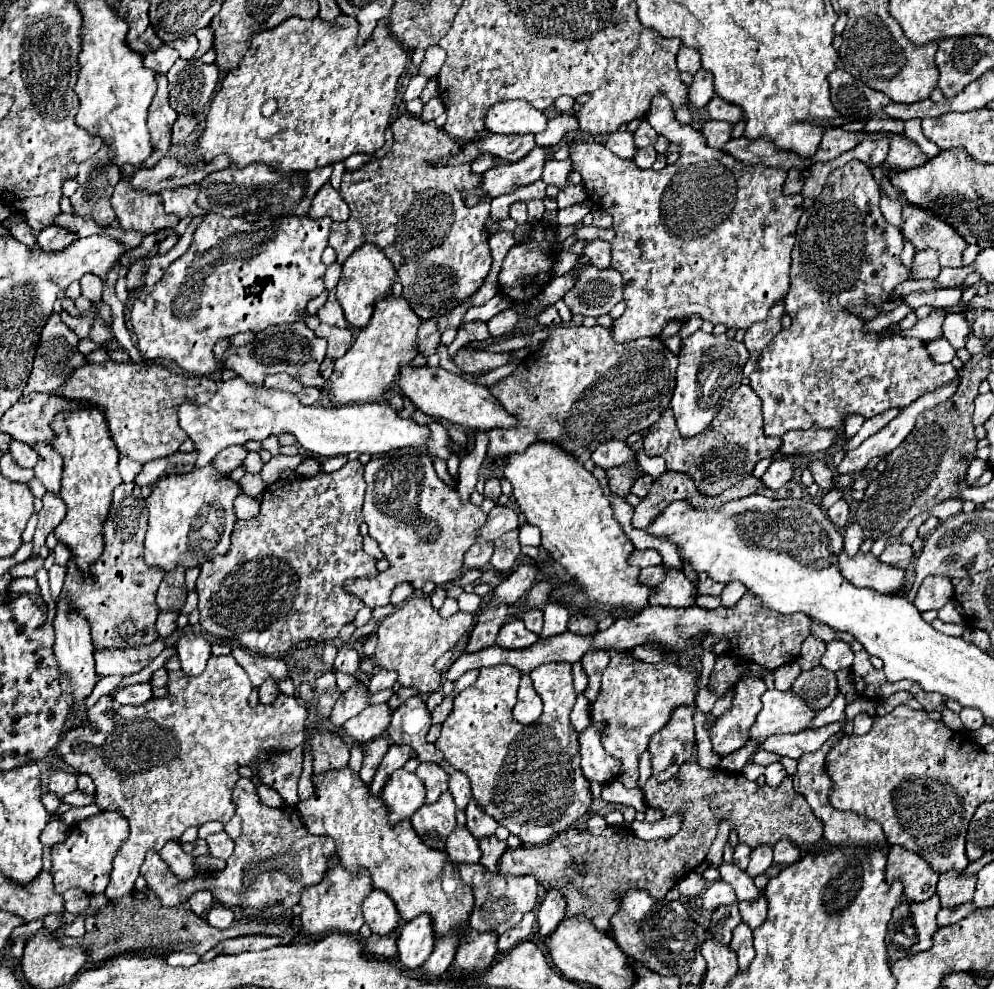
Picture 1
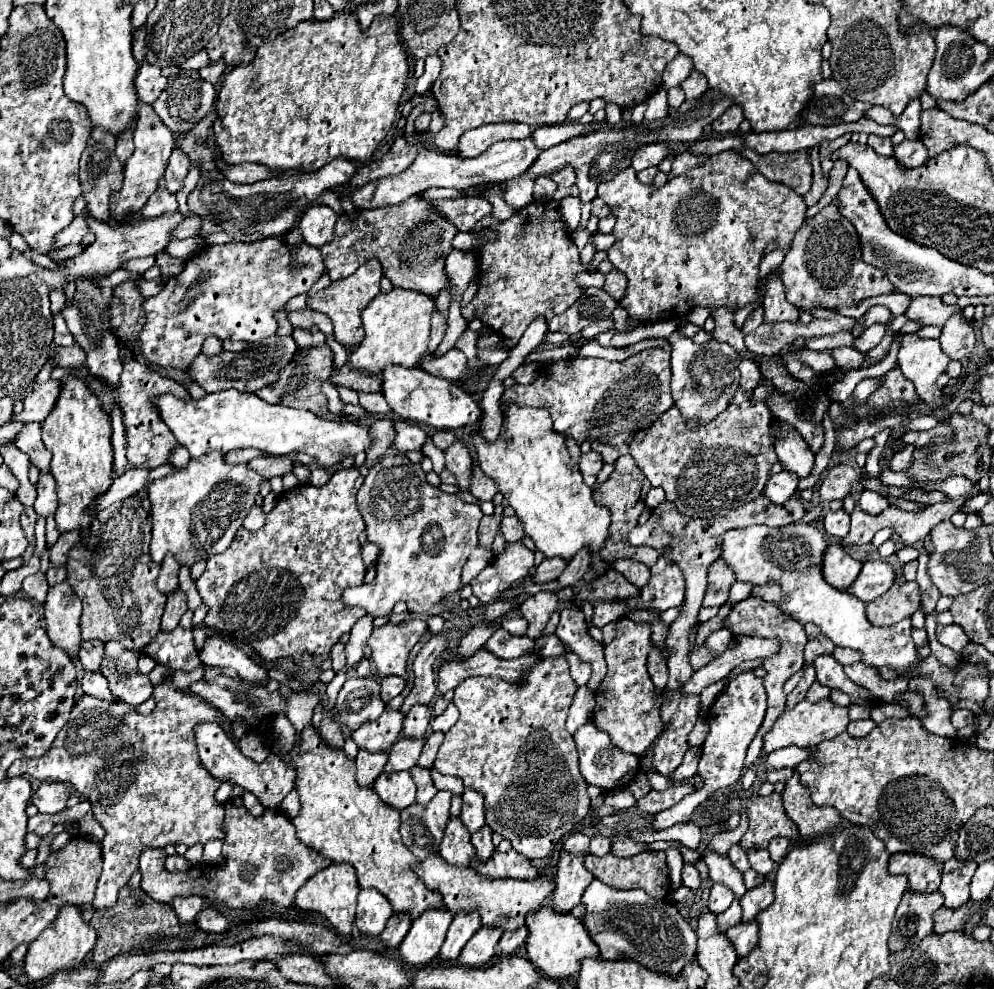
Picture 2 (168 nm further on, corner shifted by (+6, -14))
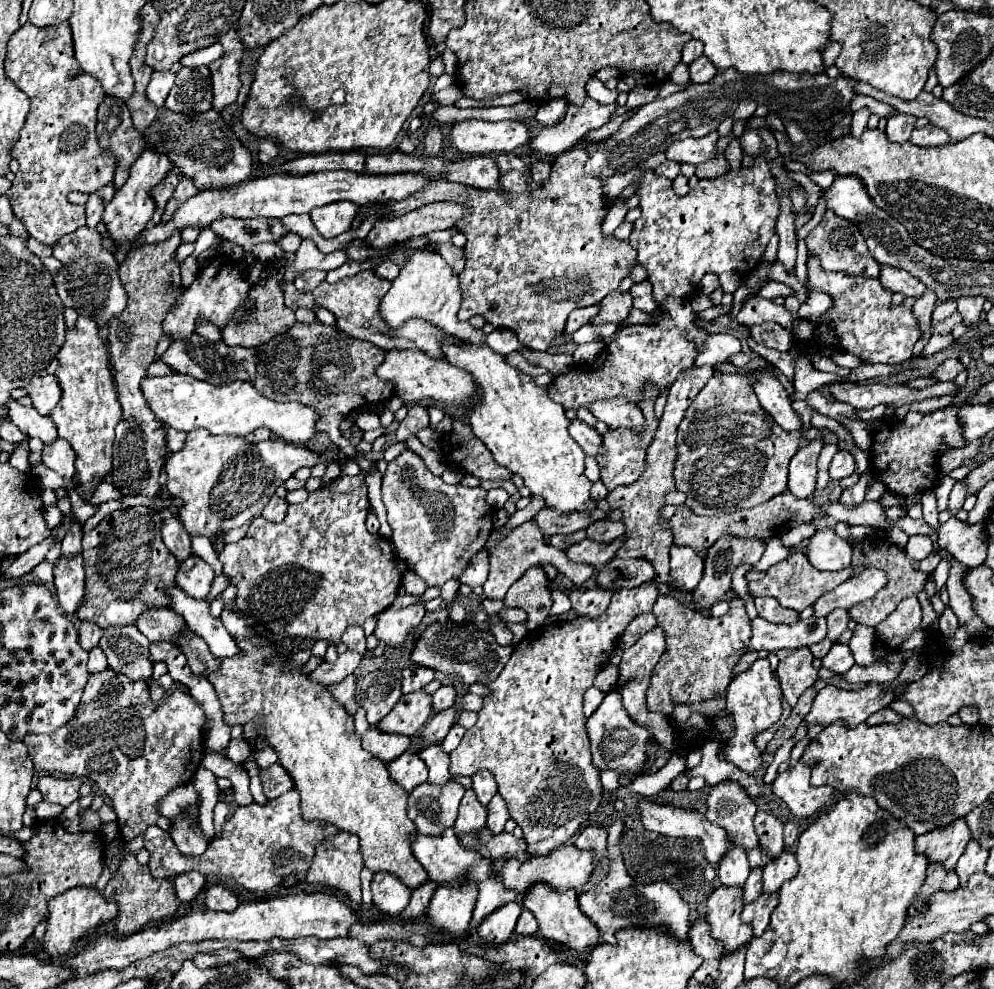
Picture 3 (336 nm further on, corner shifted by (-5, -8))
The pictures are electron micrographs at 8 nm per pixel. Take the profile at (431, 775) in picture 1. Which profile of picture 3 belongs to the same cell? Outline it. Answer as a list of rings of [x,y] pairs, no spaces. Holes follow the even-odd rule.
[[[428,744],[428,746],[420,748],[416,754],[426,762],[428,770],[430,770],[428,782],[432,782],[432,784],[444,784],[444,782],[450,780],[450,772],[448,772],[450,756],[442,750],[440,744]]]

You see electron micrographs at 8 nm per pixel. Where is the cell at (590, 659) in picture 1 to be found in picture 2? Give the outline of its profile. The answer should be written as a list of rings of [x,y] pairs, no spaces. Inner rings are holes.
[[[565,608],[561,610],[561,622],[555,632],[563,644],[579,656],[579,660],[587,662],[593,670],[587,688],[595,692],[605,676],[605,658],[603,658],[603,644],[593,640],[587,632],[587,624],[583,618],[583,612],[579,608]]]

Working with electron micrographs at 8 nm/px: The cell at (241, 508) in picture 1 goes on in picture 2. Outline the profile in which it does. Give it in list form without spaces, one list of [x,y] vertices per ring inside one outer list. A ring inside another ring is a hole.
[[[253,506],[253,508],[249,510],[249,514],[245,516],[245,520],[243,520],[243,528],[245,528],[245,530],[259,530],[263,524],[265,524],[265,514],[263,514],[263,510],[261,510],[259,506]]]

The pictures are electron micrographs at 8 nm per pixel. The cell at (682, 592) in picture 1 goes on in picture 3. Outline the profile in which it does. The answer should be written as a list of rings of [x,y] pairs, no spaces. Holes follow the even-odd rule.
[[[672,546],[670,548],[670,568],[672,568],[672,582],[676,588],[694,590],[704,572],[704,558],[692,550],[690,546]]]

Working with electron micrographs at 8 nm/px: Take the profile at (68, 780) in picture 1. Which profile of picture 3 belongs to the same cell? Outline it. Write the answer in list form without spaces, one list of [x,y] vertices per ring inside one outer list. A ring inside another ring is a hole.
[[[44,776],[38,780],[38,790],[42,792],[42,798],[60,806],[70,806],[78,798],[78,788],[82,780],[80,778],[54,778],[54,776]]]

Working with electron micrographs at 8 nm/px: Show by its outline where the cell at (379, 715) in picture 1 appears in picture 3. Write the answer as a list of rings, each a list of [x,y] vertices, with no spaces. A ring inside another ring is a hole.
[[[424,690],[404,694],[400,702],[394,706],[394,710],[378,724],[378,728],[390,734],[404,734],[412,738],[424,728],[430,714],[432,714],[430,694],[426,694]]]

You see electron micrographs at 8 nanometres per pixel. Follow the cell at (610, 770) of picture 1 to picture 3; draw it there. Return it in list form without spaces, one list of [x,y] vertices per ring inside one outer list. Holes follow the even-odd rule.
[[[610,692],[598,710],[588,718],[586,730],[592,744],[592,762],[598,770],[614,770],[624,774],[624,770],[642,770],[646,760],[646,744],[650,742],[650,734],[646,728],[636,726],[632,718],[626,714],[622,706],[622,698],[616,692]]]

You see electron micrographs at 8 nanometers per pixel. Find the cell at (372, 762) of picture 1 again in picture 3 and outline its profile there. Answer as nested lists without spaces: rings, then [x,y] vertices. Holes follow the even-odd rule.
[[[370,726],[362,736],[362,746],[364,750],[372,752],[376,758],[384,762],[392,762],[394,758],[398,758],[400,752],[408,750],[410,738],[402,734],[388,734],[378,730],[376,726]]]

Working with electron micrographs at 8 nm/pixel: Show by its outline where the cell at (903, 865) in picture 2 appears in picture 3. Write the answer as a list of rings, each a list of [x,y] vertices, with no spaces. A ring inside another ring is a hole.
[[[958,818],[948,826],[940,826],[936,830],[930,830],[928,834],[918,836],[916,848],[920,854],[924,852],[930,862],[940,862],[952,870],[970,840],[972,834],[966,820]]]

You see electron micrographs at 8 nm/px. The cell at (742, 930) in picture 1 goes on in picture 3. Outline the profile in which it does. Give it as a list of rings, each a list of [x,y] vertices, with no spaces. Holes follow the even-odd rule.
[[[760,894],[754,902],[744,906],[742,922],[752,924],[754,936],[762,936],[770,924],[770,914],[778,906],[778,894]]]

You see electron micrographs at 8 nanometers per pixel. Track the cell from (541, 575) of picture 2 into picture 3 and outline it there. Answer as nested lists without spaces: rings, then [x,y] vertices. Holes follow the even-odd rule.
[[[620,536],[620,538],[604,544],[604,542],[594,542],[594,540],[588,540],[588,538],[586,538],[586,540],[570,546],[570,548],[566,550],[566,554],[568,554],[568,558],[570,558],[572,562],[592,564],[594,568],[600,570],[604,564],[608,564],[608,562],[616,556],[616,552],[620,550],[620,546],[622,546],[624,540],[626,540],[626,538]]]

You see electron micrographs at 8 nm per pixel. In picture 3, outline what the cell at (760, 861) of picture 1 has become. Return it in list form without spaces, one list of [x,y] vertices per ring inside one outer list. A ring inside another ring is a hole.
[[[758,810],[754,818],[754,826],[760,838],[760,846],[766,848],[770,856],[778,856],[784,850],[784,838],[782,838],[784,824],[774,814],[766,810]]]

